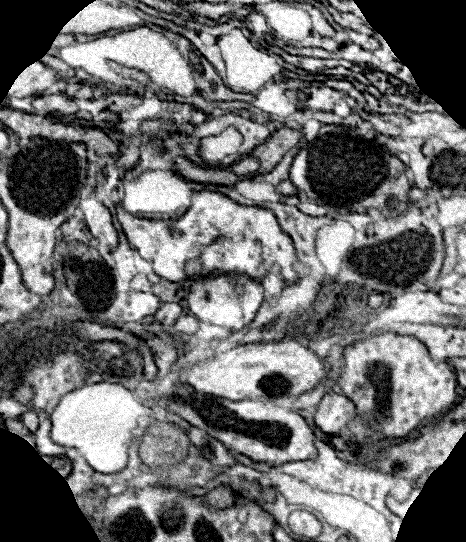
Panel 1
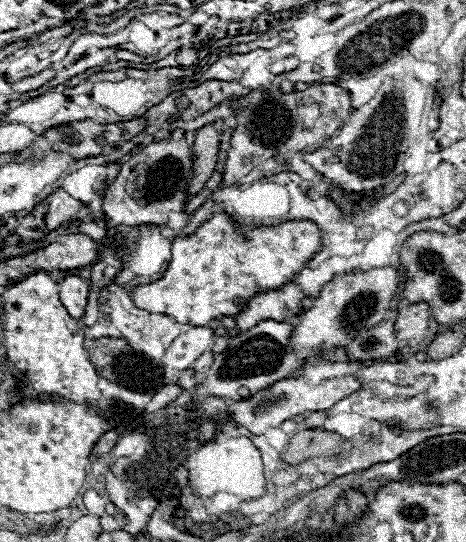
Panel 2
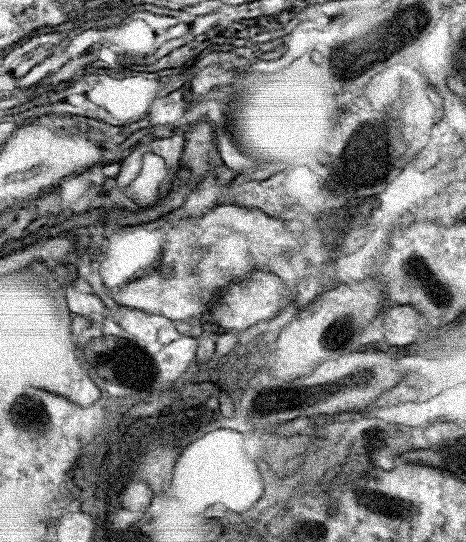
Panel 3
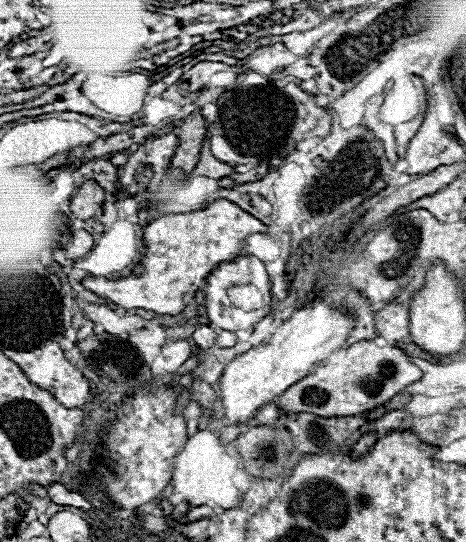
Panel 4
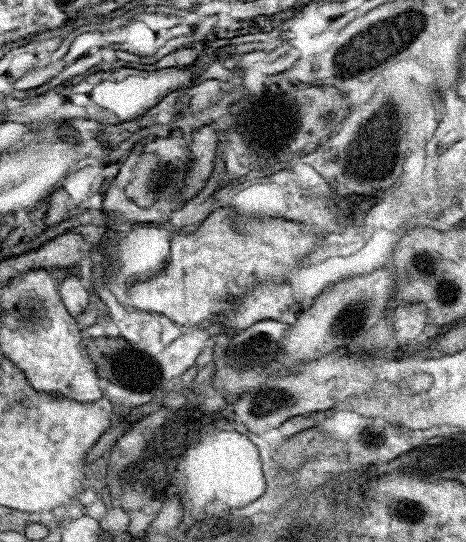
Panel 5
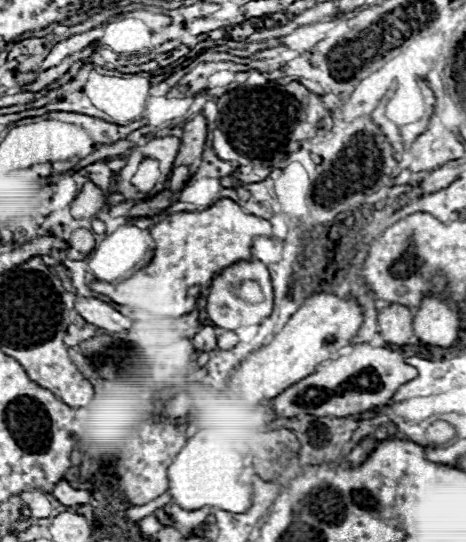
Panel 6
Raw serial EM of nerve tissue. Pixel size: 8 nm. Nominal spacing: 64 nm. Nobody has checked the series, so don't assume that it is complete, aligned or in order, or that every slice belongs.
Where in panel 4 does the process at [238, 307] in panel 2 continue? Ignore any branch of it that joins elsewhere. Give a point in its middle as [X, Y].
[183, 249]

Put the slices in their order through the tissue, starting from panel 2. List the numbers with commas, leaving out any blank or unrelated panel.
2, 5, 3, 1, 6, 4

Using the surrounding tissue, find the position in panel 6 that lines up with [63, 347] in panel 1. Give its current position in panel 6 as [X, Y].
[141, 433]

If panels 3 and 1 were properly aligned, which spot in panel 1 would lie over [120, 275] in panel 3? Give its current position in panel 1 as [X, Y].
[140, 207]

